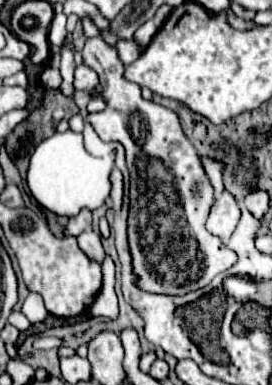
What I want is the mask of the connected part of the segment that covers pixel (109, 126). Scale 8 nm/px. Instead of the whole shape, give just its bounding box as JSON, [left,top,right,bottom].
[82,18,236,294]

